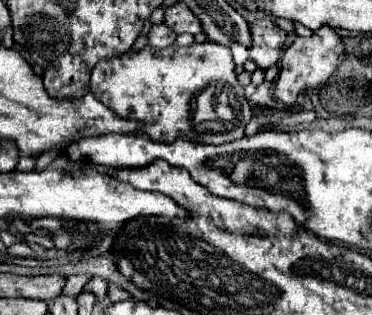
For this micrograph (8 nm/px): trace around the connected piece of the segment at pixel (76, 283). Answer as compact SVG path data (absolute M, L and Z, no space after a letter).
M73 275L73 277L67 277L65 281L65 287L61 289L61 297L77 297L81 293L81 287L89 281L89 275Z

